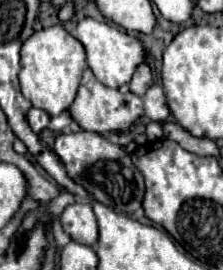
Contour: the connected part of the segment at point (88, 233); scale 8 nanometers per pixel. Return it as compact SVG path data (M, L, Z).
M71 204L65 208L61 214L61 226L63 230L71 236L71 240L85 244L85 246L95 246L99 240L99 226L95 212L89 204Z

